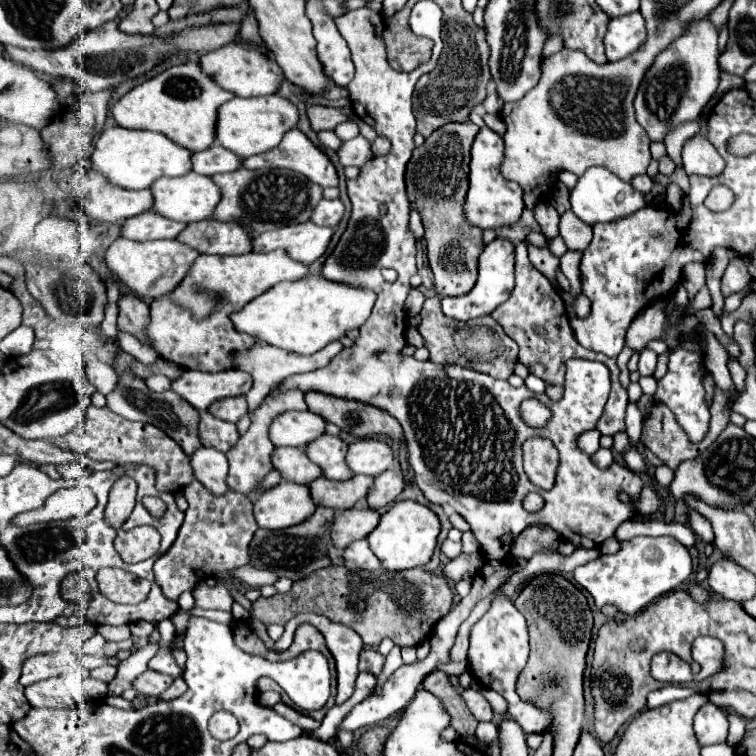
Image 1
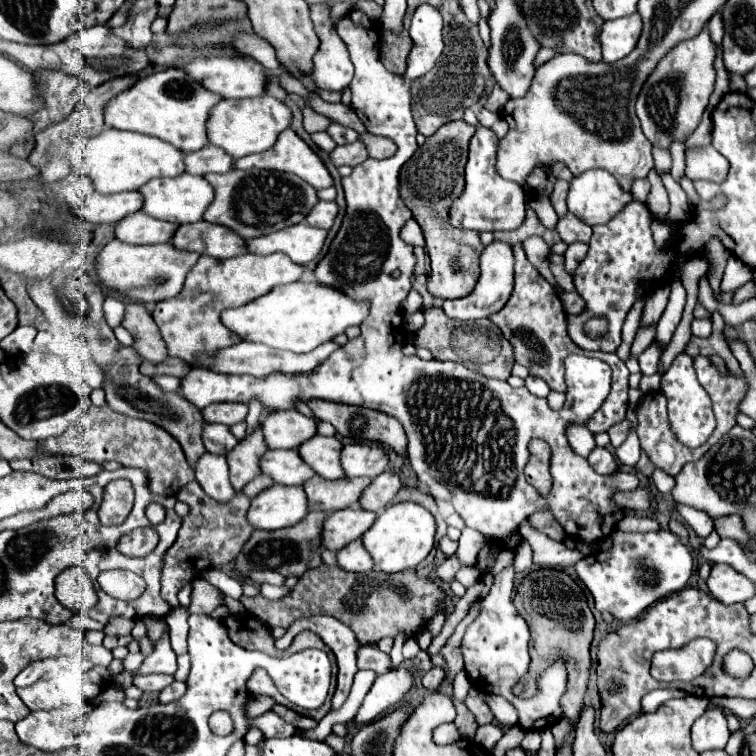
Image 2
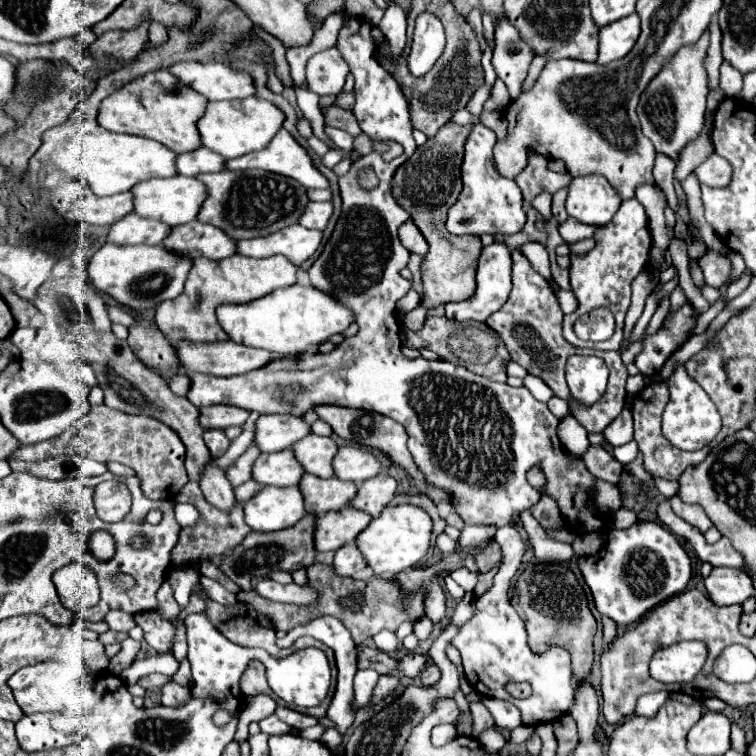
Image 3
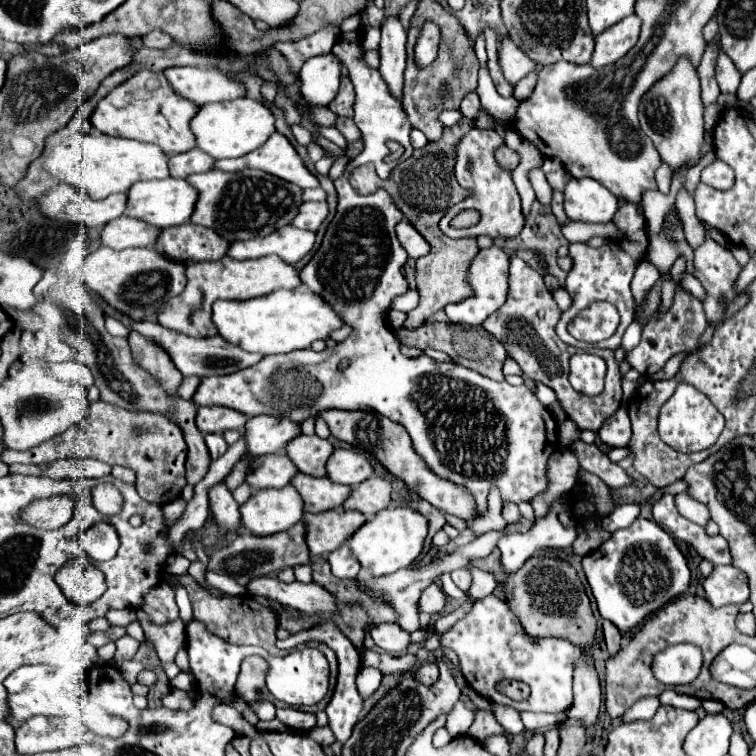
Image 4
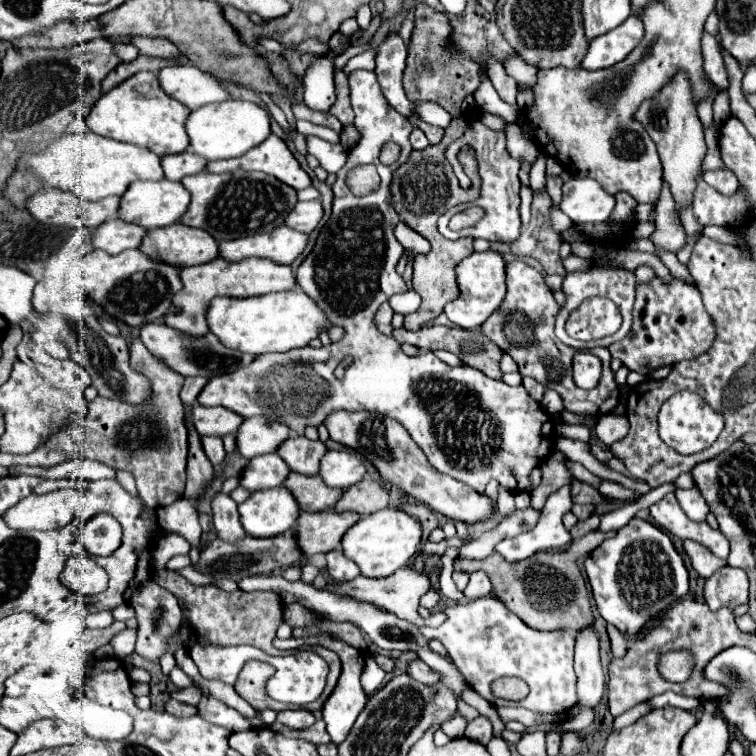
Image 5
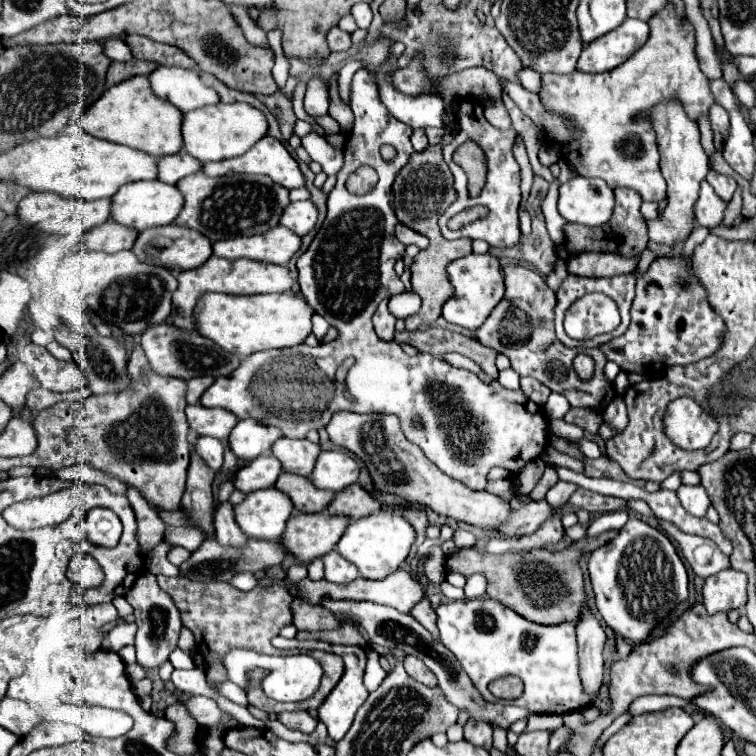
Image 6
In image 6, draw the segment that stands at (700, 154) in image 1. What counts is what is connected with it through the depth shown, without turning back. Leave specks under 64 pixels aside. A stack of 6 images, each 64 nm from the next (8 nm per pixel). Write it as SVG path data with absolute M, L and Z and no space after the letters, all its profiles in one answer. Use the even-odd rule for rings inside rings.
M710 170L708 172L708 176L706 176L706 182L716 190L716 194L722 198L722 200L732 200L732 196L734 196L734 192L736 192L736 180L732 178L732 176L722 176L722 174L718 174L718 172L714 172L714 170Z

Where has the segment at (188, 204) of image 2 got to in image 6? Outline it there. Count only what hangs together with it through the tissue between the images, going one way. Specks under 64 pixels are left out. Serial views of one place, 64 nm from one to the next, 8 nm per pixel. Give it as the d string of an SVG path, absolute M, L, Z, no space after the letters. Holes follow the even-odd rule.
M141 180L126 184L112 198L112 218L124 226L132 226L138 232L142 232L152 226L172 224L180 214L182 206L184 206L184 196L176 186L164 184L160 180Z

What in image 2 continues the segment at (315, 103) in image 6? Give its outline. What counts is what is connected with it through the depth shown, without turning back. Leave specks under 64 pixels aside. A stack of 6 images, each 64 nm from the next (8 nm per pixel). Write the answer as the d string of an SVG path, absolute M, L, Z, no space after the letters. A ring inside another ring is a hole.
M312 4L310 18L320 41L312 59L314 68L310 77L320 89L342 92L352 80L352 62L348 58L346 44L340 40L332 24L330 6Z

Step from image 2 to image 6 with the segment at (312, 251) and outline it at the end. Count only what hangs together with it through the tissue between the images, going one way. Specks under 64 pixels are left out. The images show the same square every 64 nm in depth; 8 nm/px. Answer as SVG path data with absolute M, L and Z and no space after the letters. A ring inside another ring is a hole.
M284 226L272 228L272 232L256 236L236 236L214 242L214 256L238 260L252 258L272 264L288 264L290 258L300 250L302 238Z

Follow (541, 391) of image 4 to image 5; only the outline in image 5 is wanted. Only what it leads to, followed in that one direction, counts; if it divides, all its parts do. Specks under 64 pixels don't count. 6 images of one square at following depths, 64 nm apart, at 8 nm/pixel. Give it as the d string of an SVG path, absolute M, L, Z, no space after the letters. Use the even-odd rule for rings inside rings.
M548 388L544 390L544 396L542 396L540 404L544 406L544 410L546 410L548 414L558 414L558 412L562 412L562 410L564 410L564 406L562 406L562 400L560 400L560 396L558 396L556 392L548 390Z

